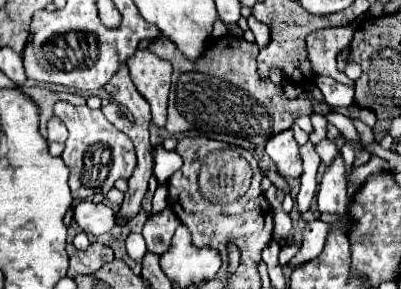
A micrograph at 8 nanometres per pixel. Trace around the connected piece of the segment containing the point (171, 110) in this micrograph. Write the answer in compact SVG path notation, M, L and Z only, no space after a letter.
M218 38L198 62L186 60L172 42L156 46L154 52L174 66L166 122L166 130L172 136L188 130L224 132L254 144L264 144L274 134L292 128L298 116L312 114L310 98L288 98L270 78L260 78L256 70L258 46L242 38Z

